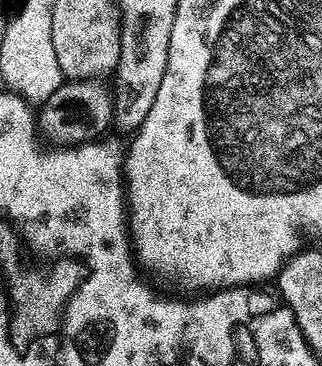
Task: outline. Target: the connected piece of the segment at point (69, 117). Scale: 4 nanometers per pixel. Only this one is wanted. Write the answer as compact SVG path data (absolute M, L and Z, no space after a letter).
M99 78L86 80L66 80L50 96L38 110L38 120L42 125L43 133L48 133L47 141L62 146L78 146L81 142L91 142L99 139L113 125L112 108L114 94L108 90L107 81Z

